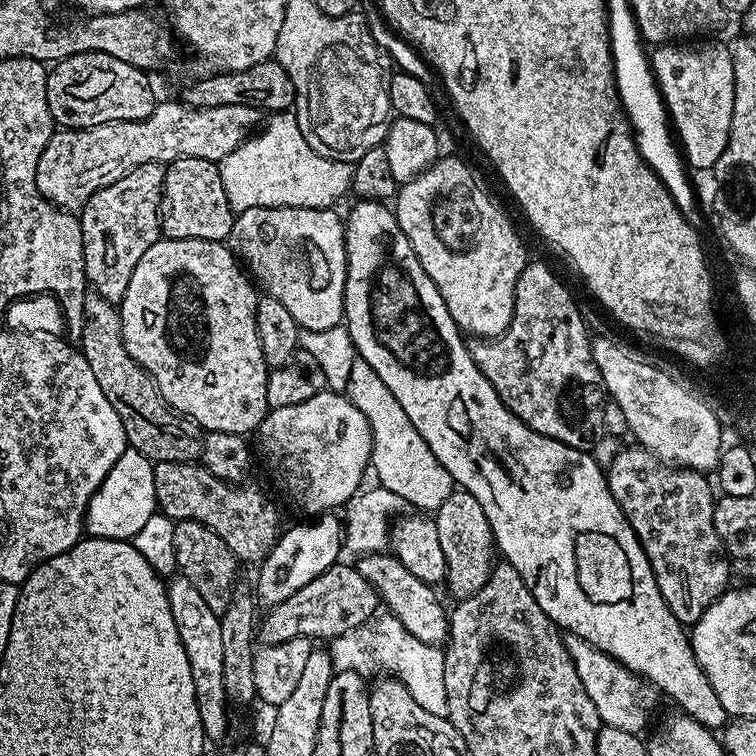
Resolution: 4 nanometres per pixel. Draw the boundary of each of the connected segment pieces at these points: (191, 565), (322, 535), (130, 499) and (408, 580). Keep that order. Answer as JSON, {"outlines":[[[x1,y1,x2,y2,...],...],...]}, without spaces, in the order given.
{"outlines":[[[178,520,175,521,173,530,172,555,179,575,184,576,190,586,198,590,198,594,202,594,206,606,210,606,212,613,220,617,228,609,232,587,238,579,236,555,230,550,230,546,226,546,226,542,222,542,222,538,218,538,218,534,214,534,214,530,210,530,202,522]],[[320,514,309,524,296,524,293,528,285,527,276,544,265,560,258,565,260,573,254,576,256,599,265,609,278,606,290,598,290,594,302,590,306,582,314,582,331,564,337,563,342,555,342,524,335,515]],[[131,446,118,458,118,462,106,474,106,478,90,498,84,512,84,527,87,535,101,540,131,541,150,516,158,512,154,494,153,461,147,460,138,450]],[[385,551,361,555,358,567,362,578,366,578,370,586,374,586,381,605,394,618,398,618,398,622,402,622,402,626,406,626,406,630,410,630,410,634,418,638,418,642,440,646,447,641,449,613,446,608,444,612,439,598,436,597,437,589,433,585,410,574,409,570,402,566,398,557]]]}

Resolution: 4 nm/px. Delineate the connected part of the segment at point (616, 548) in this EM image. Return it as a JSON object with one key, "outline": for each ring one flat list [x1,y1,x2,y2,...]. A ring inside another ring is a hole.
{"outline":[[357,199,355,203,356,205,349,210,348,216,346,212,344,220,344,241,346,242,346,262,348,265,346,266,346,286,344,287,343,323,348,329,357,357,368,363,375,374,382,378,382,382,390,388,390,392,398,400,398,406,402,406,402,410,413,422,415,430,418,430,418,434,433,451,438,462,452,475,455,483,463,491,474,494,474,498,478,498,478,506,482,506,482,510,490,522,492,538,499,555,501,552,504,555,501,557,507,563,512,564,514,570,518,570,522,582,527,588,532,589,538,606,542,606,542,610,552,619,552,623,556,625,557,629,590,642,598,650,602,650,607,656,614,658,622,666,626,666,634,674,638,674,648,681,663,695,665,692,676,703,673,705,679,711,698,722,702,722,704,728,723,729,726,723,726,713,718,702,718,694,714,694,714,686,710,686,710,678,706,678,695,654,692,653,692,642,685,625,679,624,674,618,674,614,670,614,670,606,666,606,666,602,658,590,654,570,650,566,630,522,622,514,614,494,610,494,605,469,595,460,591,451,566,446,554,438,546,438,542,434,530,430,530,426,526,426,505,406,502,398,498,398,498,392,494,390,494,386,490,386,486,374,482,374,482,370,478,370,474,358,468,352,465,337,454,322,454,318,450,318,450,310,446,310,446,302,442,302,442,294,438,294,438,286,434,286,434,282,430,282,430,274,426,274,426,270,422,270,422,262,418,262,418,254,414,254,414,250,410,246,410,238,406,238,406,234,402,234,402,226,398,226,395,211,387,203,379,200]]}

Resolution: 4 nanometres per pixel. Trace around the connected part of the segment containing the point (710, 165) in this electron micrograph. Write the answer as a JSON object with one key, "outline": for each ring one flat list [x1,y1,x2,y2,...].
{"outline":[[673,42,671,44,661,44,655,49,656,52,651,53,650,63,653,72,655,73,656,83,659,85,660,94,663,96,663,101,666,105,667,115,670,117,671,123,674,125,675,135,678,137,679,147,682,149,682,156,689,165,691,163,696,168,708,168,708,170,715,169,718,158,722,158,722,150,726,150,726,142,730,138,730,122,734,114,734,66,732,65,732,54,727,47,719,48,716,44,708,44,705,48,688,48,692,46,685,46,680,42]]}

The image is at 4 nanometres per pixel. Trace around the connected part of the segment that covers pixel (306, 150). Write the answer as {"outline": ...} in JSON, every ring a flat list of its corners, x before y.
{"outline":[[293,111,273,113,268,119,266,129,262,128,256,135,244,140,238,149,219,161,222,184,233,213,239,214,256,208,332,208,345,193,349,193,354,176,354,162,338,162,324,158,316,150,312,150,298,127]]}

